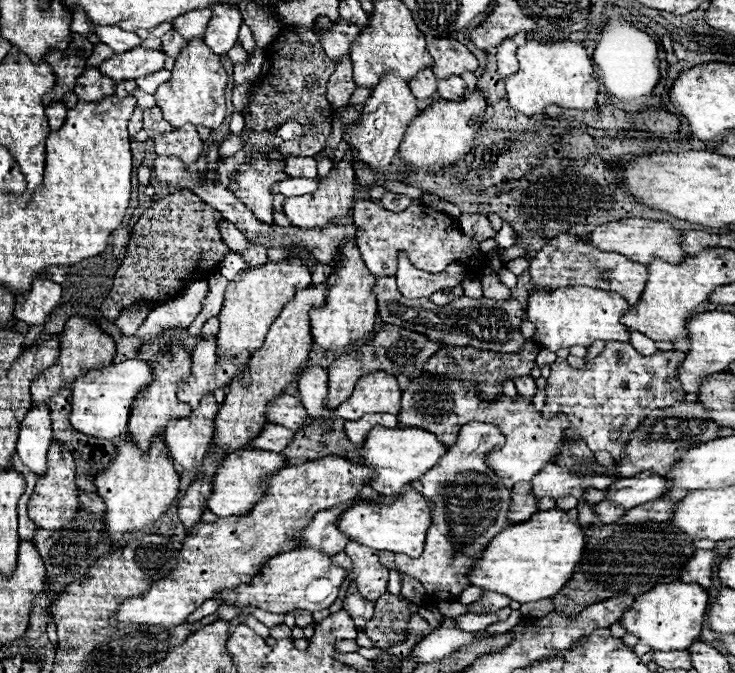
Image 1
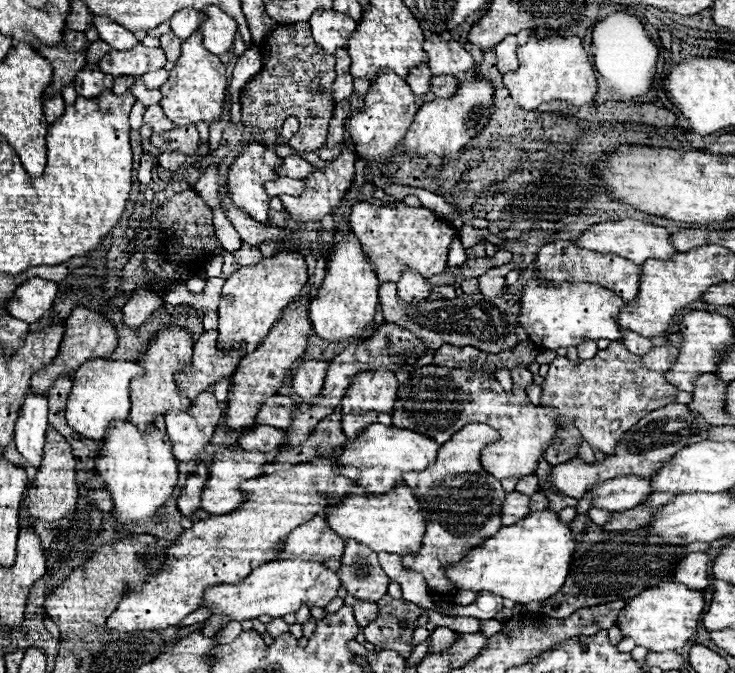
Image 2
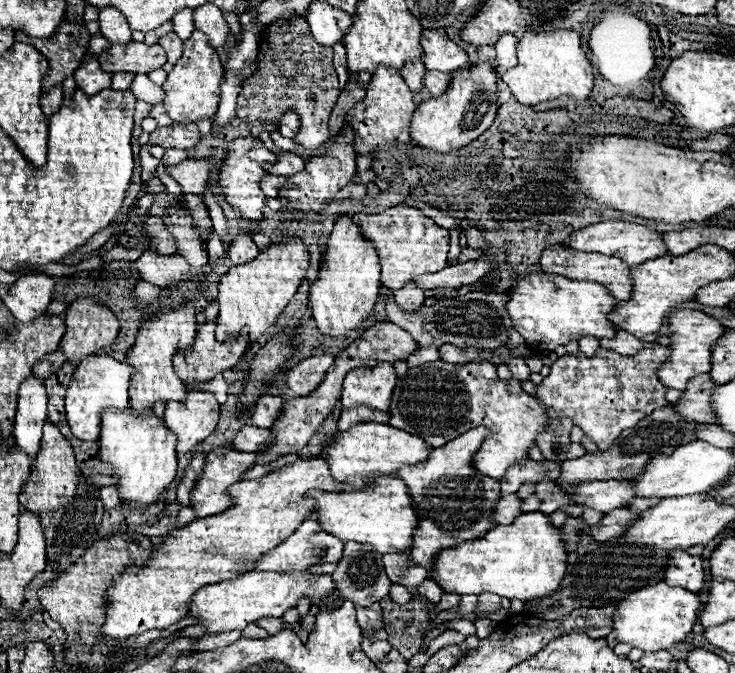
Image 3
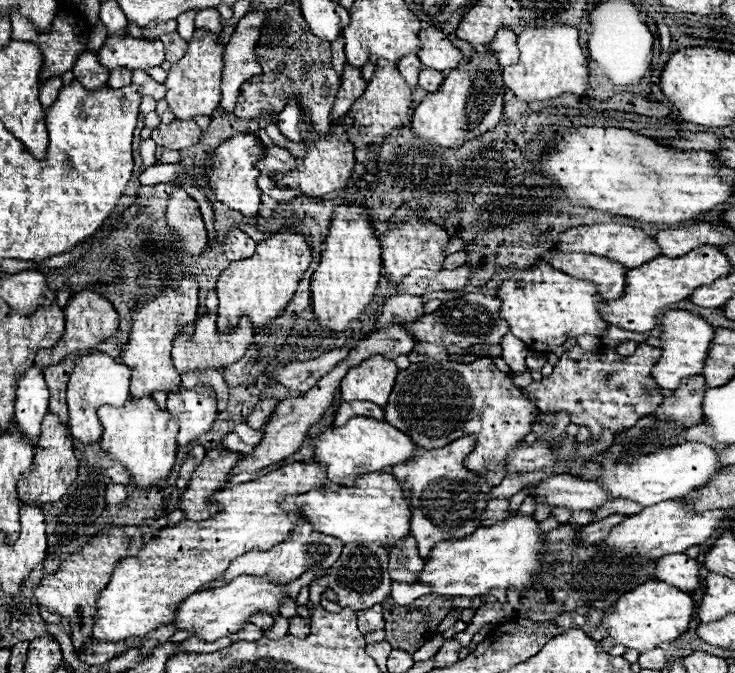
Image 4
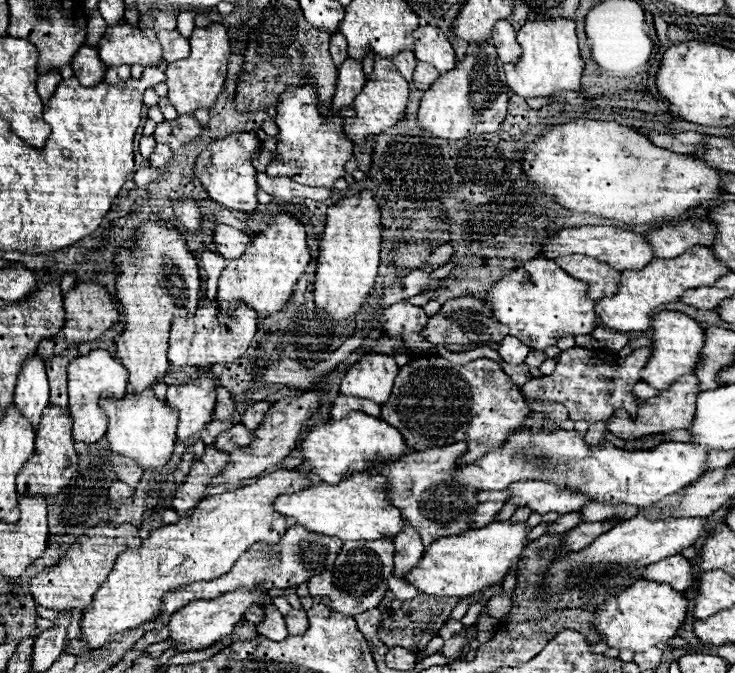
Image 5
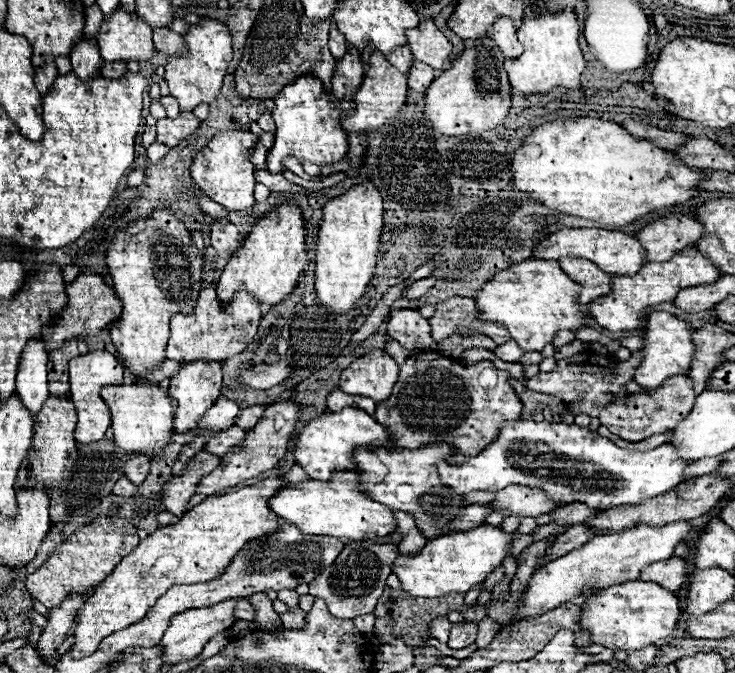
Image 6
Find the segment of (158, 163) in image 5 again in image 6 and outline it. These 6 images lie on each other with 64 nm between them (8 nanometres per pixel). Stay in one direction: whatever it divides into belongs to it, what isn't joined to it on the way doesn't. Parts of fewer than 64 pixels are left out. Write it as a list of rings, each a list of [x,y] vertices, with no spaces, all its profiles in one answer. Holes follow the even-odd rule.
[[[156,140],[156,142],[148,148],[146,154],[148,154],[148,160],[150,160],[152,164],[158,164],[158,162],[168,154],[168,150],[170,150],[168,146],[164,146],[164,144],[160,144],[160,142]]]

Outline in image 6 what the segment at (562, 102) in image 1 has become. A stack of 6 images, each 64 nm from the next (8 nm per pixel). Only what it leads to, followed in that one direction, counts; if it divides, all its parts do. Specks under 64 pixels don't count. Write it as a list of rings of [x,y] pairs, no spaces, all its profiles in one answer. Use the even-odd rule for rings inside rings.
[[[572,10],[522,20],[522,26],[518,28],[518,40],[524,44],[524,54],[516,60],[504,62],[504,70],[508,72],[508,80],[514,92],[526,96],[546,94],[556,86],[564,86],[570,90],[580,86],[580,74],[586,68],[586,60],[582,58],[578,46],[578,22]]]

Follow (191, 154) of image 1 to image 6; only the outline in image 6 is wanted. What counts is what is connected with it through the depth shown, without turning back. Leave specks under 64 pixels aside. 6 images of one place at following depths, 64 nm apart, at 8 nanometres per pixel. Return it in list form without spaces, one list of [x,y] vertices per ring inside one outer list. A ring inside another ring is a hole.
[[[180,112],[180,116],[176,120],[168,120],[168,118],[158,120],[156,140],[174,148],[178,142],[182,142],[190,134],[194,134],[198,126],[200,126],[200,120],[192,112]]]

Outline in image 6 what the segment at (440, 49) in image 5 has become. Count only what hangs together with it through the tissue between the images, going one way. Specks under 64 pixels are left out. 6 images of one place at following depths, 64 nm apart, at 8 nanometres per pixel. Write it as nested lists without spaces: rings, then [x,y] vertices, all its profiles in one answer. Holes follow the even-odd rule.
[[[424,20],[416,28],[406,32],[410,50],[416,60],[430,64],[436,70],[446,70],[452,62],[450,40],[434,26],[432,20]]]

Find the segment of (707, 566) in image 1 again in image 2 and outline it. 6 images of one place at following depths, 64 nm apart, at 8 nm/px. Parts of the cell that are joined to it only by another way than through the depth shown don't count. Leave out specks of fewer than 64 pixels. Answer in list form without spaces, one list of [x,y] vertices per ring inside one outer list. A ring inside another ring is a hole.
[[[706,552],[688,554],[676,566],[676,576],[672,580],[686,584],[688,588],[694,588],[694,590],[706,590],[710,586],[708,562],[710,562],[710,556]]]

